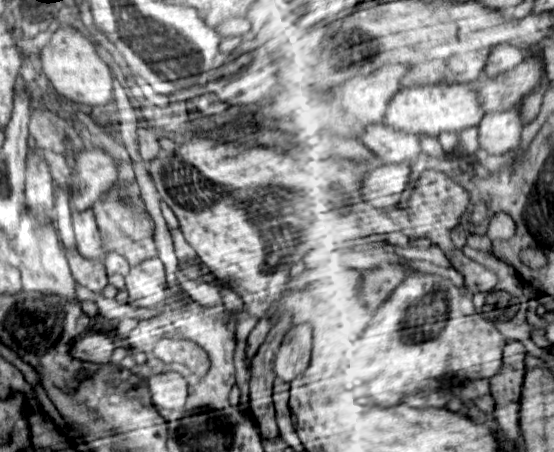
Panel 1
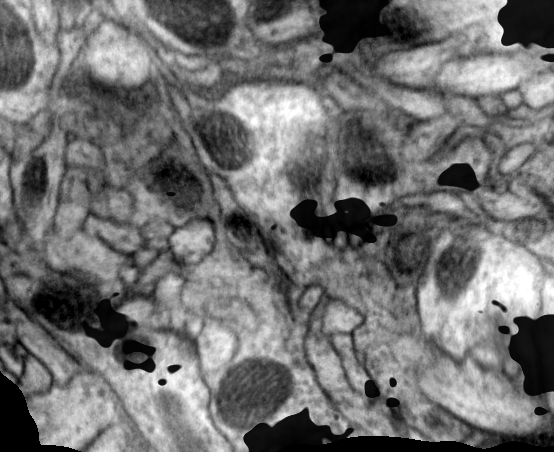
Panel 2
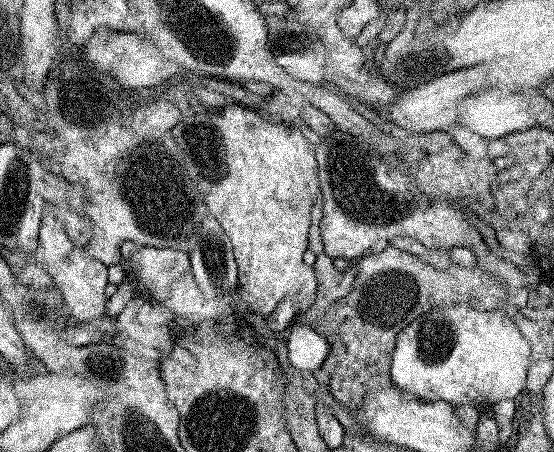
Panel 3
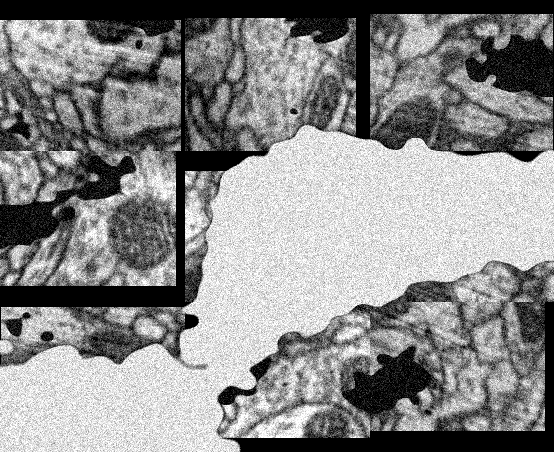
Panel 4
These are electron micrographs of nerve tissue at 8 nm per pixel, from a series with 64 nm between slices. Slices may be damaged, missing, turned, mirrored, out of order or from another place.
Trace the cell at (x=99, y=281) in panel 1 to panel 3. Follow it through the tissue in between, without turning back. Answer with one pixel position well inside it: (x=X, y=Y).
(x=77, y=226)

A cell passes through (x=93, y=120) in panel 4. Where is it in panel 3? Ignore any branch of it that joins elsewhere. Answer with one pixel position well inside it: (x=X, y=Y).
(x=470, y=417)

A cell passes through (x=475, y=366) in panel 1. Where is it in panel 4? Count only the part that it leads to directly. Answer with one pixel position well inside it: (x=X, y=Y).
(x=67, y=37)

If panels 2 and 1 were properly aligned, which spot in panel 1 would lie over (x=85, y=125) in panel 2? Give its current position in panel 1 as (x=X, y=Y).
(x=47, y=130)

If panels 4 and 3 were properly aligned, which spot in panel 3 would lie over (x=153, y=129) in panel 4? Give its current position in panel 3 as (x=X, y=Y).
(x=402, y=445)

